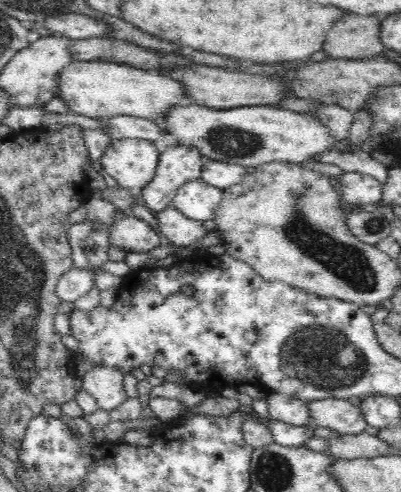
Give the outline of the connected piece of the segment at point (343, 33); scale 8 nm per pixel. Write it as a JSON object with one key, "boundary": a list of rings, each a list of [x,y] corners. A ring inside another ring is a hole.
{"boundary":[[[342,16],[324,42],[324,52],[332,59],[362,60],[381,54],[379,24],[374,16]]]}

